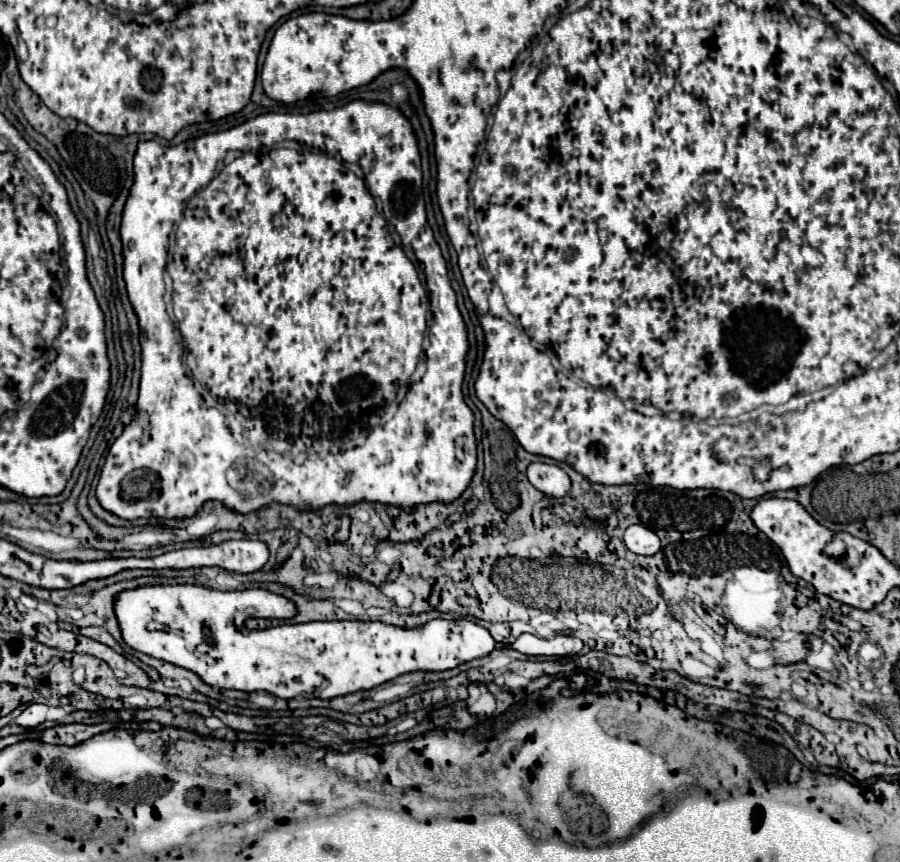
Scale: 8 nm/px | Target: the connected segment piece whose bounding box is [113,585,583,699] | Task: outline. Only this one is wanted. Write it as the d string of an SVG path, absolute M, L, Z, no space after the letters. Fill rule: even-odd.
M143 585L143 587L135 587L135 589L127 589L127 591L121 591L121 593L117 593L117 597L115 597L115 601L113 601L113 611L115 611L115 617L119 619L119 629L121 629L121 635L123 635L123 639L125 639L125 643L129 645L129 647L133 647L135 651L141 651L141 653L145 653L145 655L151 655L151 657L155 657L155 659L161 659L161 661L167 661L167 663L173 663L173 665L179 665L179 667L183 667L183 669L189 669L189 671L193 671L195 675L199 675L199 679L201 681L205 681L207 685L211 685L213 689L237 689L237 691L267 691L267 693L271 693L274 697L281 697L281 699L293 699L293 697L297 697L297 695L303 695L303 697L321 697L321 699L331 699L331 697L339 697L344 695L349 695L351 693L355 693L355 691L363 691L363 689L373 689L373 687L377 687L377 685L381 685L381 683L387 683L387 681L391 681L391 679L395 679L395 677L399 677L399 675L403 675L403 673L413 673L413 671L445 671L445 669L455 669L457 665L461 665L461 663L467 663L467 661L473 661L473 659L487 657L491 651L495 651L495 649L503 649L503 647L513 647L515 651L519 651L519 653L523 653L527 656L543 656L543 657L573 657L573 655L577 655L581 649L583 649L583 641L581 639L577 639L577 637L571 637L571 635L559 635L559 637L553 637L553 639L539 639L539 637L535 637L535 635L531 635L529 633L523 633L517 641L515 641L515 645L505 645L505 643L499 643L499 641L495 641L493 637L491 637L491 633L478 625L477 623L469 621L469 619L461 618L461 619L453 619L453 621L449 621L449 619L431 619L431 621L427 621L425 625L421 625L421 627L415 627L415 629L405 629L405 627L397 627L397 625L387 625L387 623L381 623L381 621L313 621L313 623L299 623L299 625L277 625L277 627L269 627L269 629L263 629L263 631L249 631L249 629L245 629L245 621L249 619L249 617L279 617L279 619L291 619L291 617L295 617L299 611L297 611L297 605L291 601L291 599L287 599L287 597L283 597L283 595L277 595L277 593L273 593L273 591L269 591L269 589L243 589L243 591L219 591L219 589L211 589L211 587L205 587L205 585ZM241 635L245 637L245 643L249 641L249 637L253 639L253 643L247 643L247 645L251 645L251 647L245 647L245 643L241 641Z

